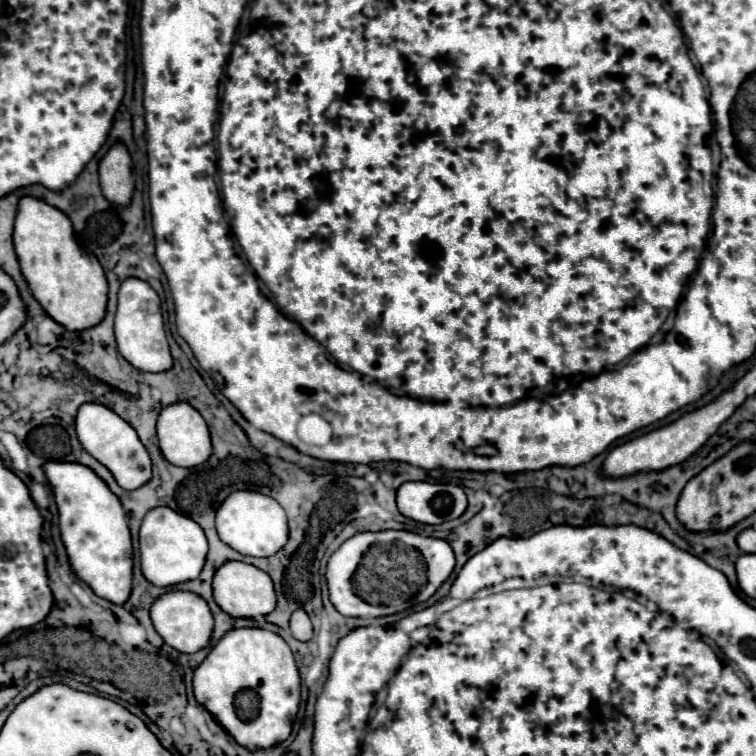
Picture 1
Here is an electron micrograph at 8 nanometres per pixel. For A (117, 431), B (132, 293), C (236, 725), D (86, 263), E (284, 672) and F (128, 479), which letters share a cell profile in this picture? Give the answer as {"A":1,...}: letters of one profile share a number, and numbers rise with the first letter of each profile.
{"A":1,"B":2,"C":3,"D":4,"E":3,"F":1}

